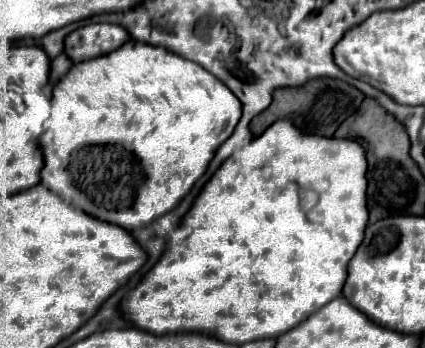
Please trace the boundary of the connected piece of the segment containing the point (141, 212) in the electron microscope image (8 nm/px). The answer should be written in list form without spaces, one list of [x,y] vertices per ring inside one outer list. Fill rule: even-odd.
[[[130,40],[122,48],[110,52],[106,56],[86,60],[82,64],[74,64],[70,68],[70,72],[66,76],[62,76],[60,82],[54,86],[50,124],[44,126],[44,134],[40,138],[42,154],[44,154],[42,184],[46,188],[50,188],[52,192],[58,192],[58,196],[64,196],[66,202],[74,204],[76,208],[82,208],[82,210],[90,212],[90,216],[98,216],[100,220],[118,224],[126,230],[136,230],[136,228],[148,226],[150,222],[168,214],[170,210],[174,210],[180,204],[180,200],[188,194],[188,190],[194,186],[194,182],[206,172],[206,168],[208,168],[210,160],[214,158],[216,150],[220,148],[220,144],[226,138],[230,138],[230,134],[234,132],[240,116],[242,116],[240,100],[214,74],[206,72],[196,62],[190,62],[190,60],[186,60],[186,58],[182,58],[182,56],[162,48],[162,46],[152,46],[152,44]]]

